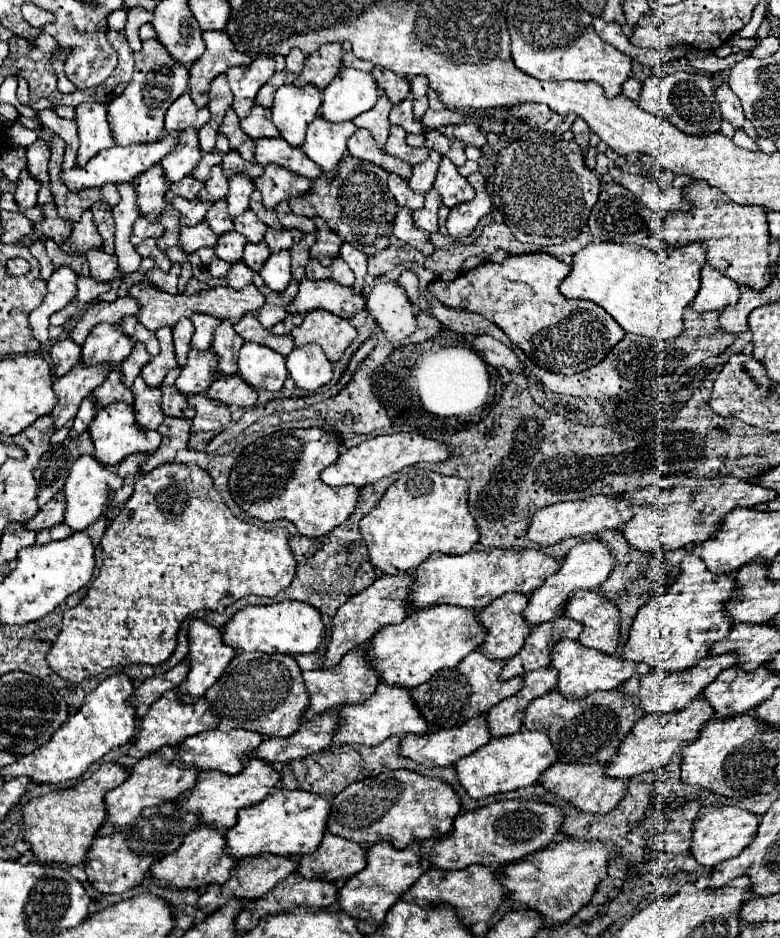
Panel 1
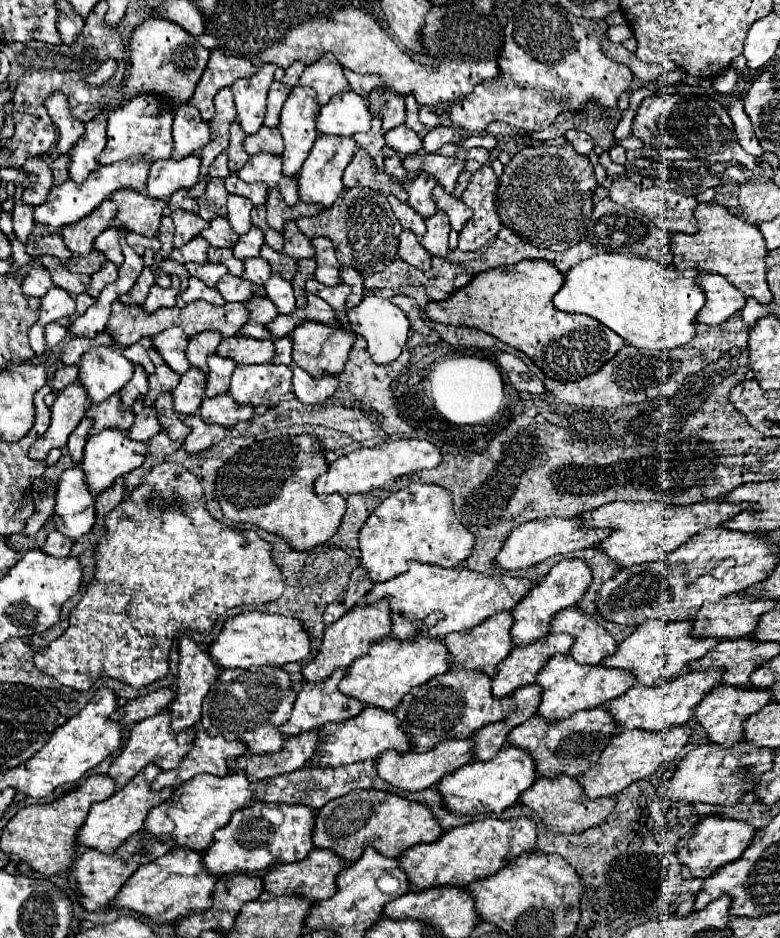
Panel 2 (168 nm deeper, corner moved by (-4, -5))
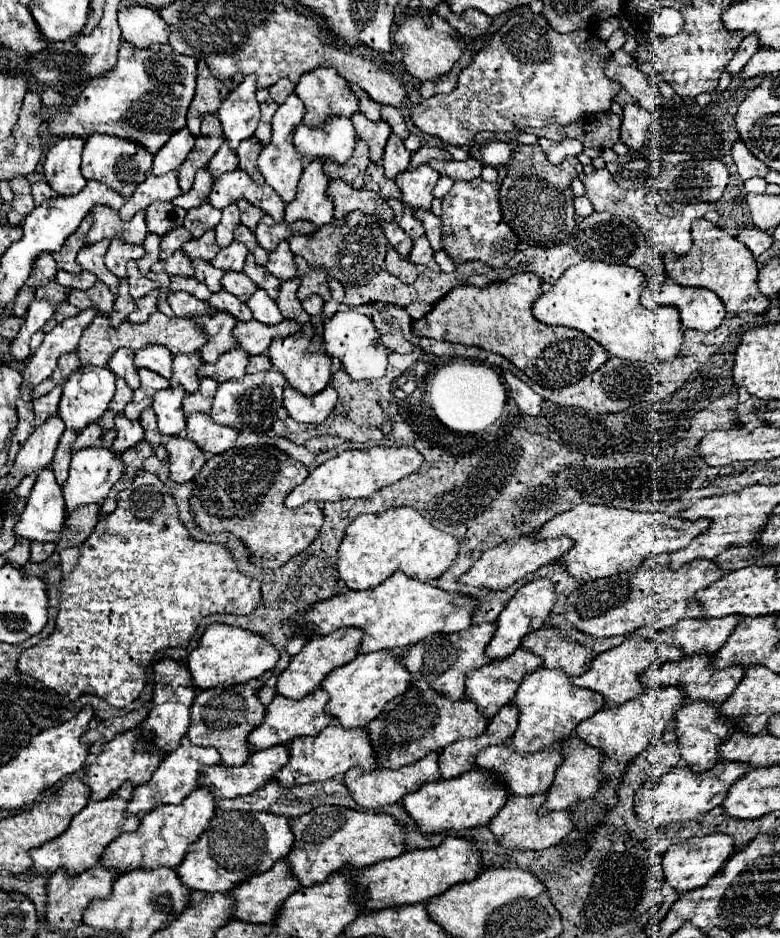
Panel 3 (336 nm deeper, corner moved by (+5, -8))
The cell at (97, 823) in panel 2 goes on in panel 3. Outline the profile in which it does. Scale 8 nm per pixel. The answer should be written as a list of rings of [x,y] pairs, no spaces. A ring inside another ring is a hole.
[[[117,795],[103,799],[103,801],[89,801],[87,807],[73,817],[73,821],[65,833],[61,833],[53,841],[29,851],[29,855],[33,857],[33,867],[35,867],[33,873],[37,873],[37,875],[41,875],[45,871],[53,873],[59,867],[65,867],[67,871],[73,871],[73,873],[81,873],[85,869],[91,869],[91,867],[99,865],[101,853],[105,851],[105,847],[113,839],[117,839],[121,833],[135,831],[139,827],[139,821],[141,821],[141,817],[129,815],[127,801],[119,799]]]

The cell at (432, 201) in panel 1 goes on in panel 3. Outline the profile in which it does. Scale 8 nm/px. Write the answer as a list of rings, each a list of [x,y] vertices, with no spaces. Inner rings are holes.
[[[421,235],[421,239],[415,239],[415,241],[413,241],[413,249],[411,249],[411,253],[409,253],[409,259],[411,259],[413,263],[423,265],[423,267],[429,267],[429,269],[433,269],[433,271],[439,271],[439,265],[437,265],[437,261],[435,261],[433,255],[435,255],[435,253],[433,253],[433,249],[429,247],[429,241],[427,241],[425,235]]]

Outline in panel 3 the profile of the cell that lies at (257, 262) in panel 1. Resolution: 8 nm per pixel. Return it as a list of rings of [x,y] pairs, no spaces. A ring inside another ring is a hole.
[[[243,271],[225,273],[221,283],[223,283],[225,291],[237,295],[239,299],[249,299],[257,291],[257,283],[253,283],[247,275],[243,275]]]

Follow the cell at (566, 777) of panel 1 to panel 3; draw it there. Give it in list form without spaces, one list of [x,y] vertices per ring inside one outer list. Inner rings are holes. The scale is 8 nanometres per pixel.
[[[537,793],[537,795],[527,795],[527,797],[511,795],[507,803],[503,805],[503,809],[489,823],[489,829],[495,833],[497,841],[505,847],[521,849],[521,851],[527,851],[527,849],[541,851],[541,849],[547,849],[565,841],[569,833],[573,833],[575,829],[575,823],[571,821],[571,811],[551,811],[545,815],[539,815],[539,807],[545,803],[545,797],[547,793]]]

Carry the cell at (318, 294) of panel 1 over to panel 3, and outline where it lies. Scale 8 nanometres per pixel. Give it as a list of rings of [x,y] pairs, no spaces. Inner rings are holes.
[[[251,319],[249,323],[239,323],[233,329],[233,335],[237,337],[239,345],[249,353],[249,355],[261,355],[269,349],[269,343],[277,337],[287,337],[291,333],[301,331],[303,327],[299,323],[293,323],[291,319],[283,319],[277,325],[263,325]]]

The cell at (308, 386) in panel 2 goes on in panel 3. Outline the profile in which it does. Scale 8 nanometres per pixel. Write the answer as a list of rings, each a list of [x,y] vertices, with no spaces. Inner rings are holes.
[[[289,385],[283,391],[283,407],[299,423],[313,423],[313,425],[323,423],[329,417],[335,403],[337,403],[337,391],[331,385],[327,385],[321,393],[313,397],[301,395],[299,391],[293,391],[293,387]]]

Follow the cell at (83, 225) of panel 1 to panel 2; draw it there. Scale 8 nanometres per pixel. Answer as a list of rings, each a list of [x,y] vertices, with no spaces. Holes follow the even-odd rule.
[[[92,250],[90,256],[72,256],[66,264],[66,268],[70,268],[70,272],[78,272],[78,274],[94,274],[102,268],[102,264],[106,262],[106,258]]]

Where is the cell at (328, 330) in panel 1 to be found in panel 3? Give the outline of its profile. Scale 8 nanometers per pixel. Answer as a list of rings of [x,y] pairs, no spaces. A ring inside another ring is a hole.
[[[305,327],[285,339],[273,339],[271,347],[269,347],[269,357],[271,357],[271,363],[275,369],[279,369],[287,383],[301,391],[303,395],[315,395],[319,391],[323,391],[331,379],[331,357],[325,355],[323,351],[317,351],[317,353],[309,353],[309,343],[315,335],[315,329],[313,327]]]

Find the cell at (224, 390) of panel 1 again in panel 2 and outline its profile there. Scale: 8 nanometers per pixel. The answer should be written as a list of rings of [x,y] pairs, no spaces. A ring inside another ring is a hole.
[[[228,394],[206,398],[200,406],[200,418],[206,424],[220,424],[224,428],[234,428],[240,422],[248,422],[254,416],[254,408],[238,408]]]

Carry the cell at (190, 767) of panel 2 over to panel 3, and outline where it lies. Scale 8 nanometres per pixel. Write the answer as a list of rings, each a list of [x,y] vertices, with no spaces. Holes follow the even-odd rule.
[[[185,735],[181,745],[161,761],[161,765],[153,773],[151,781],[147,781],[145,785],[135,787],[135,793],[133,793],[133,797],[129,801],[129,807],[127,807],[129,813],[143,815],[143,813],[149,813],[153,807],[157,807],[161,803],[181,803],[193,789],[197,789],[197,779],[201,779],[199,769],[205,767],[205,765],[215,765],[219,761],[221,761],[221,755],[217,755],[217,749],[197,747]]]

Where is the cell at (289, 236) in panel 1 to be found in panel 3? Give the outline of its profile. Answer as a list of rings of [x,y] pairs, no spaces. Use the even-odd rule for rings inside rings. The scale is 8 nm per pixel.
[[[247,255],[247,261],[245,261],[243,271],[245,271],[245,275],[251,277],[261,289],[265,289],[271,299],[277,299],[277,291],[279,291],[281,281],[279,281],[275,275],[271,275],[265,267],[257,265],[255,259],[253,259],[253,255]]]

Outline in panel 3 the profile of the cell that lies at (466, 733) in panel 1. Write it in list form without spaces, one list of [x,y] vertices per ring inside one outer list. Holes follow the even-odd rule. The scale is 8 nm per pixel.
[[[433,753],[433,755],[425,755],[421,761],[417,763],[411,763],[411,765],[405,765],[405,767],[399,767],[399,769],[375,769],[375,771],[363,771],[361,767],[353,767],[345,773],[345,785],[349,787],[353,799],[365,807],[365,809],[375,809],[375,807],[381,807],[381,805],[389,805],[389,803],[397,803],[401,801],[405,795],[417,791],[423,783],[429,783],[429,781],[437,781],[441,779],[441,773],[439,773],[439,753]]]

